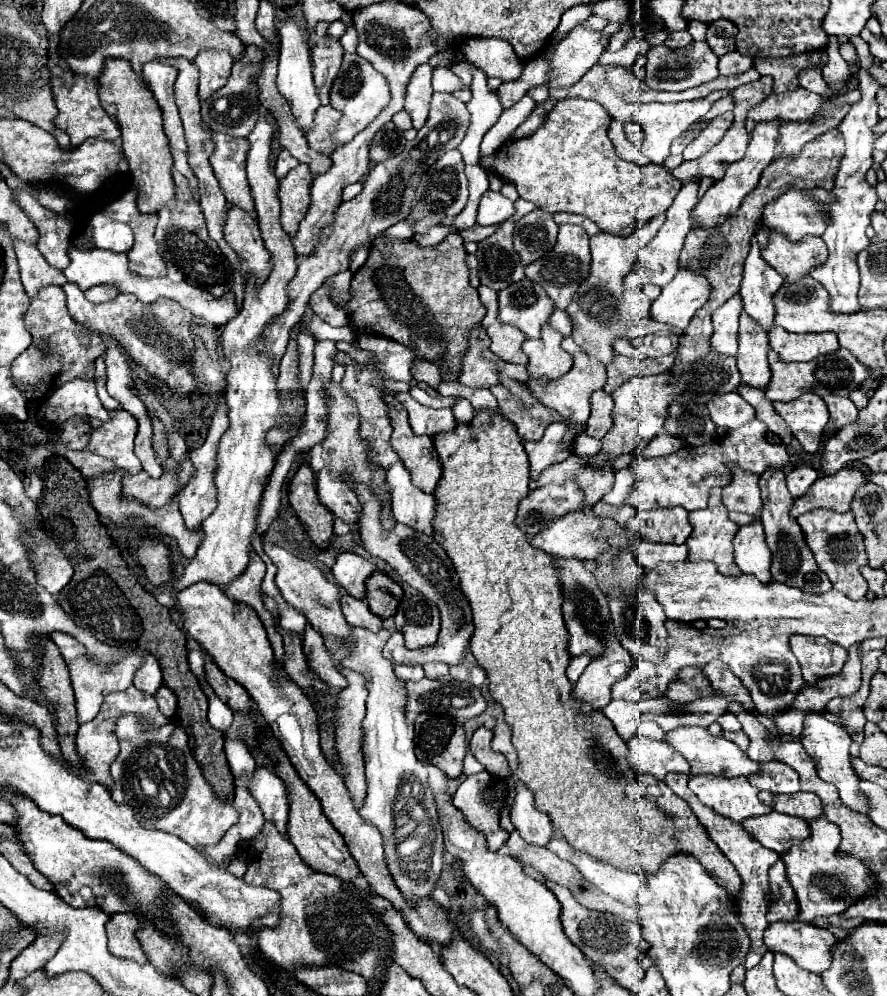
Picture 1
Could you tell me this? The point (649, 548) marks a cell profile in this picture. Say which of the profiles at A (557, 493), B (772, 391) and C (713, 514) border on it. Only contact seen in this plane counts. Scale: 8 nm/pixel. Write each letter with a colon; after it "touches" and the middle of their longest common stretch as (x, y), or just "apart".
A: apart
B: apart
C: touches (687, 550)

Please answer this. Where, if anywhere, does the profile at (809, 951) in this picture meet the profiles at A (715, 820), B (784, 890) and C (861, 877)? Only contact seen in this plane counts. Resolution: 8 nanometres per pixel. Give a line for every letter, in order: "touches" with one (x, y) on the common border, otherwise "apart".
A: touches (763, 938)
B: touches (782, 919)
C: touches (804, 921)

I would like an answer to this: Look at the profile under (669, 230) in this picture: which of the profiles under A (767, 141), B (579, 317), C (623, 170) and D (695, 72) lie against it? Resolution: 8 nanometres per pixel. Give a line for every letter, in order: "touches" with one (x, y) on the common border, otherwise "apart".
A: touches (692, 211)
B: touches (652, 239)
C: touches (673, 199)
D: apart

